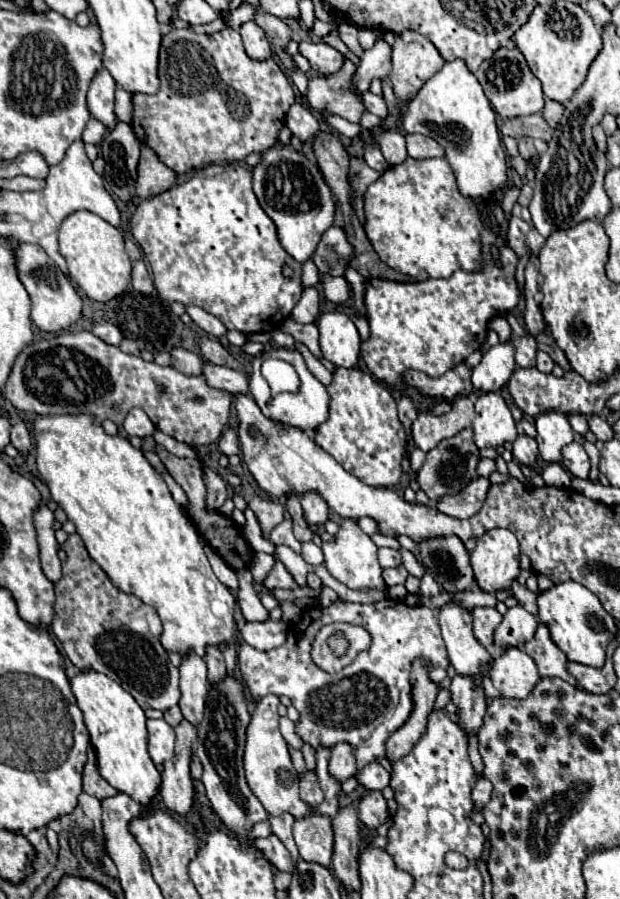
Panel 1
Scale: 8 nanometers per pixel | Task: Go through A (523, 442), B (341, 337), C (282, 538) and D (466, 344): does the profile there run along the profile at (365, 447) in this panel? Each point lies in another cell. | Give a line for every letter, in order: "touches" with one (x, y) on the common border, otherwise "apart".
A: apart
B: touches (347, 368)
C: apart
D: touches (373, 376)

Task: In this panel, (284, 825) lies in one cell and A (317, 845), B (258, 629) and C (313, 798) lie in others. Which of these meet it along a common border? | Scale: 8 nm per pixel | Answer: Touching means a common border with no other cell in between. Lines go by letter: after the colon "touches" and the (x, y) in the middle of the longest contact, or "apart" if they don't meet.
A: touches (294, 840)
B: apart
C: apart

